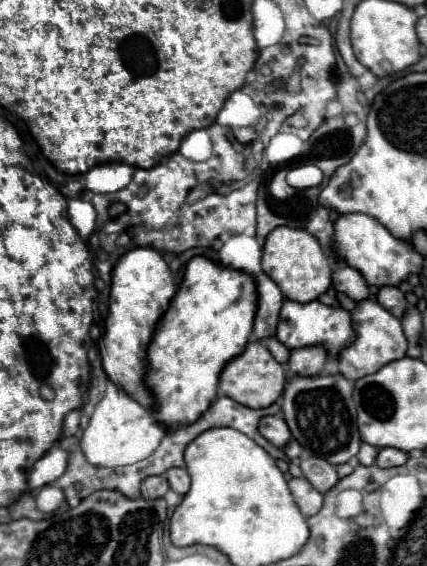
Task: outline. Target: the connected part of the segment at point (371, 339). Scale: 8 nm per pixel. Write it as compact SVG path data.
M370 299L360 301L356 305L356 309L352 311L352 319L354 319L354 327L356 327L356 341L350 347L346 347L338 359L338 369L346 379L354 379L354 381L362 379L364 375L376 373L390 361L406 357L408 339L404 337L400 319L396 319L394 315L384 311L384 307L380 307L376 301L370 301Z

